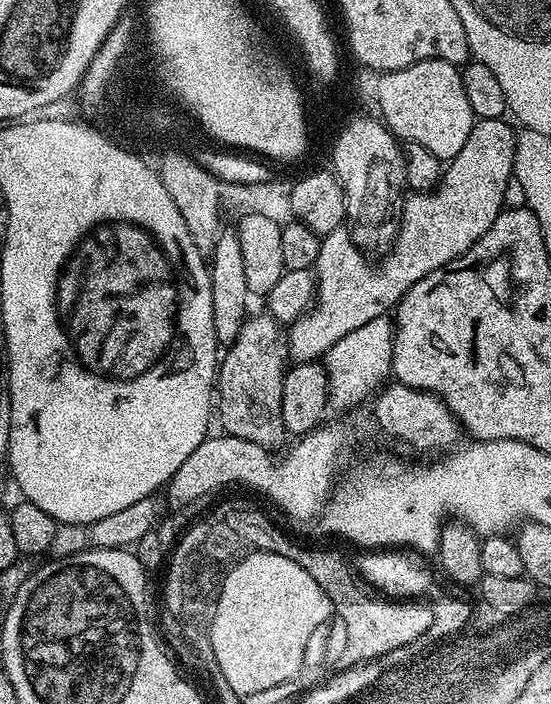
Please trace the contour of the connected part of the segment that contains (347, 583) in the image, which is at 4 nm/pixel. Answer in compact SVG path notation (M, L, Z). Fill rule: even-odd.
M242 508L236 512L228 512L226 519L242 527L249 543L266 549L276 549L291 561L302 566L306 574L322 586L326 598L330 598L335 619L344 627L344 649L340 652L341 669L352 668L375 660L408 642L421 637L430 629L433 618L432 609L424 602L401 602L389 600L365 586L359 575L336 552L327 552L324 548L303 548L295 544L270 517L264 512ZM349 568L349 569L348 569Z

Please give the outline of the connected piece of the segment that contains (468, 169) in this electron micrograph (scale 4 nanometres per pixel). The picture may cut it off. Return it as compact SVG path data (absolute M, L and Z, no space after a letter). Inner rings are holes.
M507 119L476 120L470 130L470 138L466 138L466 146L458 150L454 159L447 161L440 177L440 183L431 192L412 192L402 200L402 216L400 233L395 233L390 247L383 253L381 264L371 264L362 251L361 245L354 239L347 227L341 226L326 233L320 242L318 262L315 266L318 281L318 295L311 308L298 317L286 328L286 347L288 355L295 363L311 364L327 357L330 346L350 334L350 330L358 330L358 326L366 326L366 322L374 322L374 318L388 316L400 303L400 299L426 274L453 264L459 256L464 256L490 226L494 226L494 218L504 211L506 186L514 178L516 171L516 133L515 127L507 124Z

